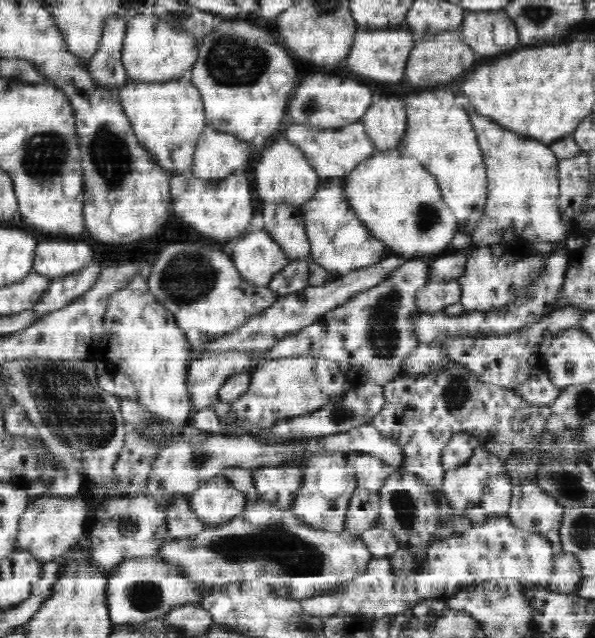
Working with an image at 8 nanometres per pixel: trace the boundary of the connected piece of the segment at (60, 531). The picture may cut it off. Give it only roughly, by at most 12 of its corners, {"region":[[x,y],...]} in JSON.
{"region":[[39,497],[16,549],[53,561],[83,535],[88,505]]}

